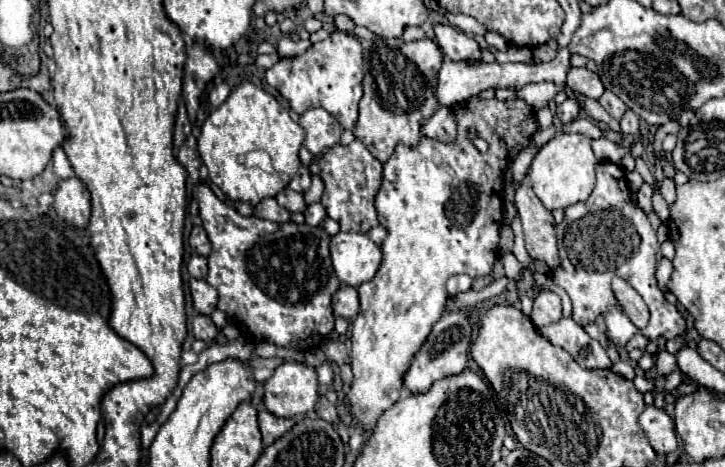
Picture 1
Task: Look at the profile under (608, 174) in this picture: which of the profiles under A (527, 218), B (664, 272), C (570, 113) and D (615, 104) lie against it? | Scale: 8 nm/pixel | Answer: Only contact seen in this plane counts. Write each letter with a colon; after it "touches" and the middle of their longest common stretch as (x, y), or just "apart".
A: touches (557, 249)
B: touches (656, 276)
C: apart
D: apart

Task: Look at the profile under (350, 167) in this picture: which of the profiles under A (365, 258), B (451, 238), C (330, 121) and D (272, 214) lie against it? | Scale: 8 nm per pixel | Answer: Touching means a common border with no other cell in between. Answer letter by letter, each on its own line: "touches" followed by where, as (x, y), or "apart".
A: touches (353, 231)
B: touches (376, 195)
C: touches (328, 148)
D: apart

